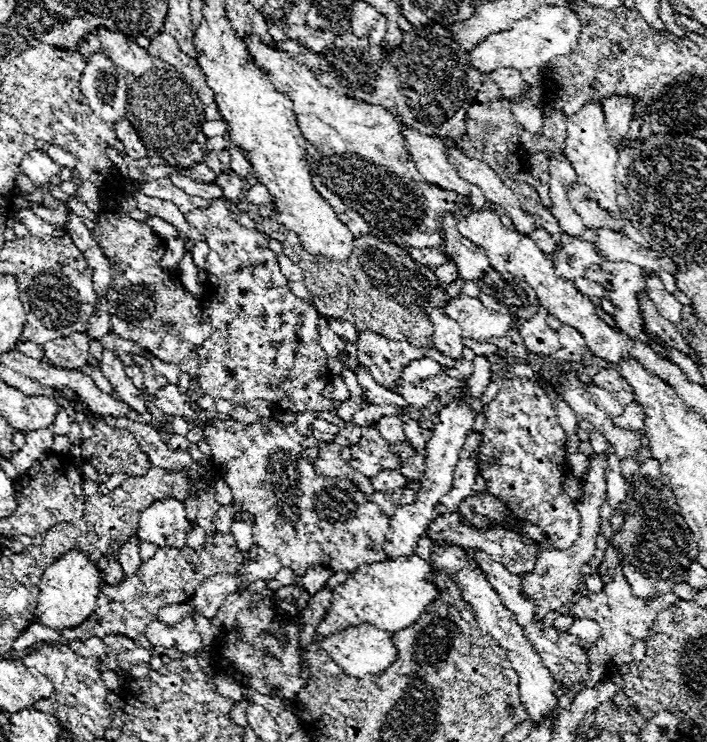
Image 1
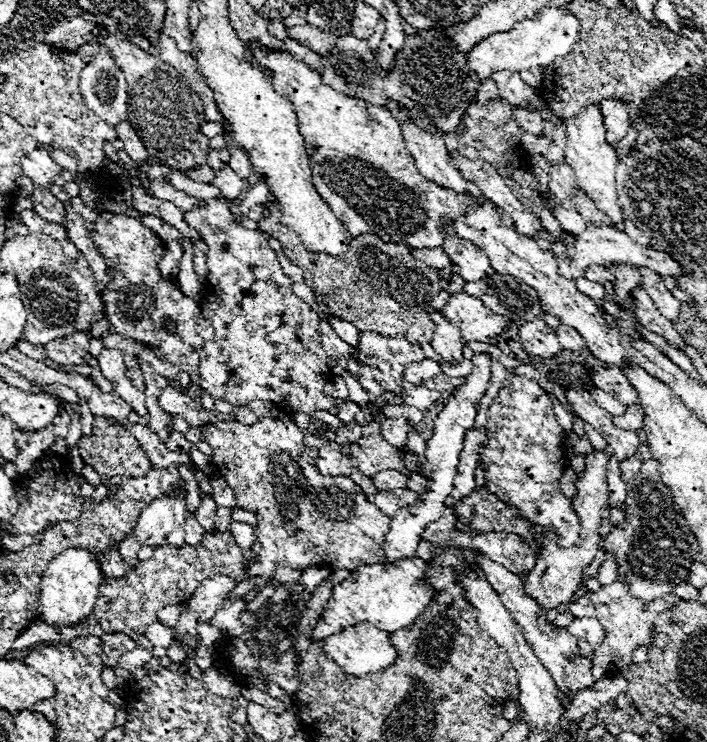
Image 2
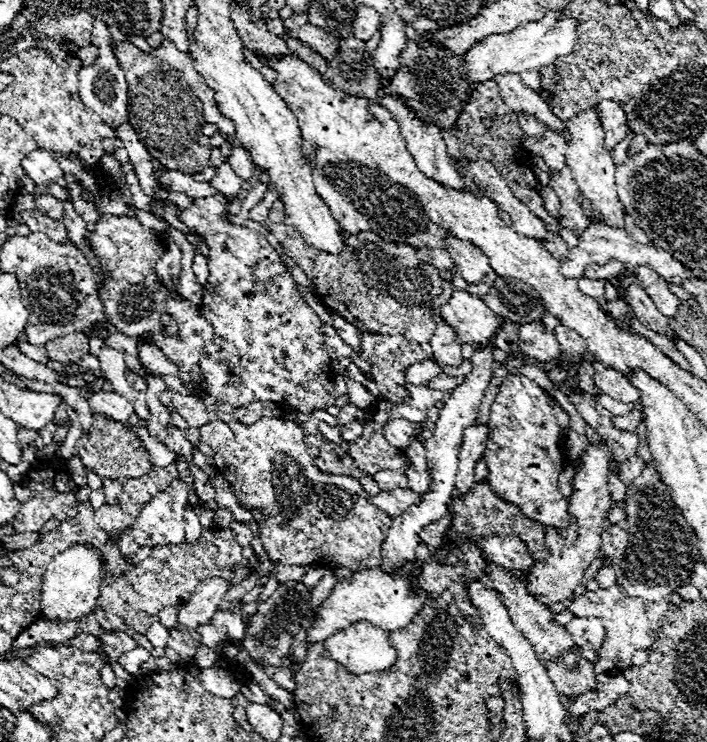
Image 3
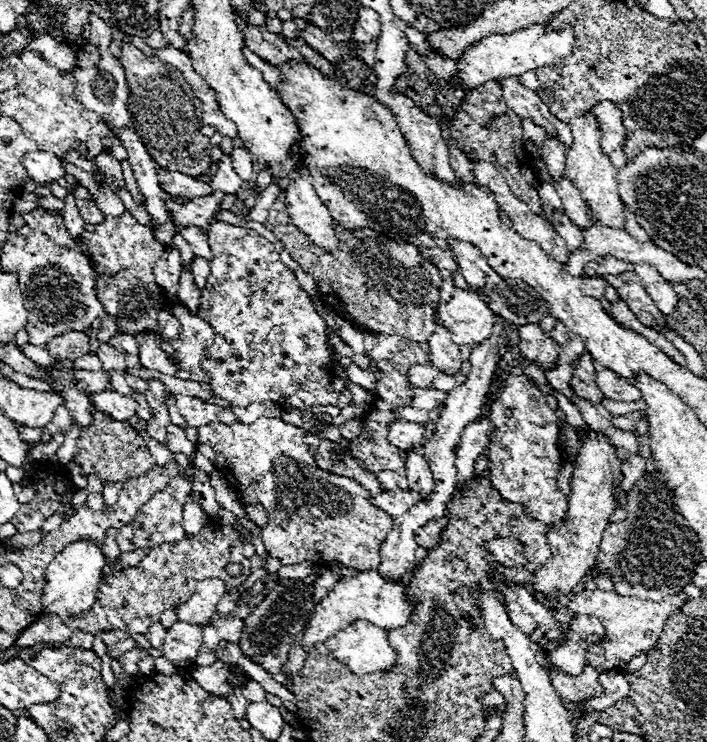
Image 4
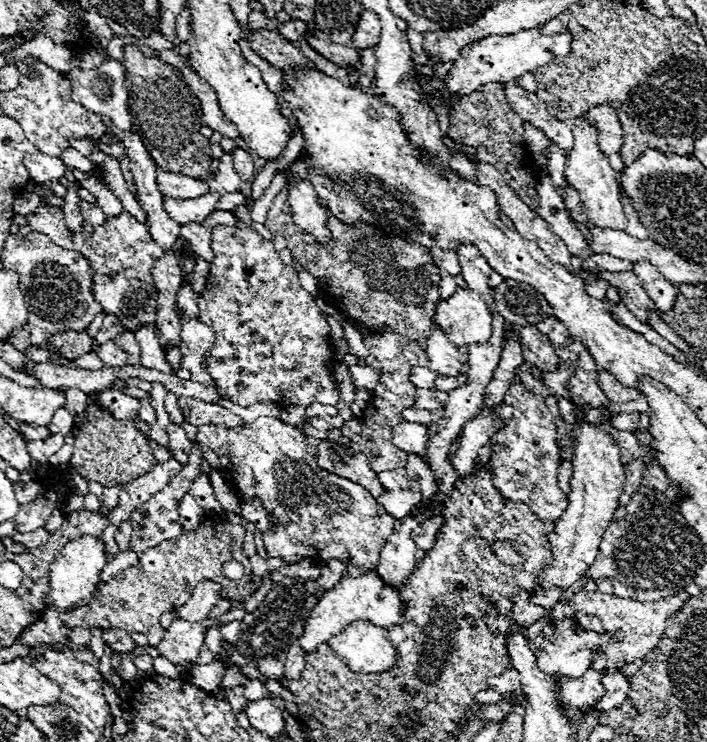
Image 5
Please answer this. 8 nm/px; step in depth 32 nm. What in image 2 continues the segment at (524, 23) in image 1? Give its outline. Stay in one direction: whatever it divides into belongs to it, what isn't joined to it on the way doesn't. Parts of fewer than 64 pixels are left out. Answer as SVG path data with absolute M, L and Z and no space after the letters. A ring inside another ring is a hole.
M540 8L536 18L516 22L512 30L498 32L484 38L468 52L470 70L474 70L480 78L488 78L498 70L522 72L530 68L546 68L558 56L566 56L572 52L572 46L578 40L580 22L566 8Z

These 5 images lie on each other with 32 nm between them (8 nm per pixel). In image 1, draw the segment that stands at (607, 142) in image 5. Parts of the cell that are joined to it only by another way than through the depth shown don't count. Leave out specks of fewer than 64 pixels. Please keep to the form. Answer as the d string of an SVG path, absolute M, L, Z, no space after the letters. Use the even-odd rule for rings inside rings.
M610 96L602 100L606 124L608 124L608 134L614 140L622 140L628 134L632 114L634 114L634 100L626 96Z

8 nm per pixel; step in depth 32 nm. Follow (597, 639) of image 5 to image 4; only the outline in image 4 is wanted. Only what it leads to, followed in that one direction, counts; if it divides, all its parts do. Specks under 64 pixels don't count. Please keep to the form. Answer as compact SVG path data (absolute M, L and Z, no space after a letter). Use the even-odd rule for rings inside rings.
M588 636L582 642L570 640L566 646L558 646L554 652L550 652L548 656L544 656L542 666L548 670L550 666L560 666L564 672L568 674L578 674L582 672L586 660L586 646L592 644L596 636Z

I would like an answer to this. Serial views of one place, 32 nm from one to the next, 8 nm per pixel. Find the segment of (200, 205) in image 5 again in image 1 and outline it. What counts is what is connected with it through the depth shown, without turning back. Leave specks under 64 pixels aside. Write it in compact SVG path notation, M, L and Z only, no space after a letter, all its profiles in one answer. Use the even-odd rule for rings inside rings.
M214 198L206 210L194 210L186 214L186 220L206 236L210 248L206 258L208 290L202 298L202 318L212 326L212 338L200 348L198 386L202 394L224 398L236 406L250 400L266 400L282 410L292 412L318 412L330 410L332 400L322 396L324 386L330 382L326 368L326 352L318 344L318 312L294 296L288 290L288 278L282 276L274 252L268 248L268 240L262 232L244 228L236 222L236 216L226 208L224 198Z

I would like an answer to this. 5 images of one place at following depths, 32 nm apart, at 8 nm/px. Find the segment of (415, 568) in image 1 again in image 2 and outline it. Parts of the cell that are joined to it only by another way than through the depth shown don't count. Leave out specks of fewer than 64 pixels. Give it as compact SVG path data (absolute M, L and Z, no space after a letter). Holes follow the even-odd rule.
M404 558L396 560L392 564L372 564L372 566L360 566L354 574L350 574L344 582L336 584L332 590L332 598L324 606L324 614L320 622L316 624L312 638L324 640L330 634L342 632L348 626L370 622L380 630L396 632L400 628L406 628L414 624L414 620L420 616L420 612L430 604L434 598L434 590L422 582L428 562L420 558Z

